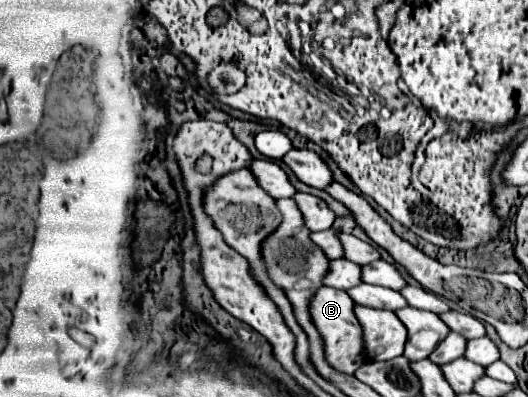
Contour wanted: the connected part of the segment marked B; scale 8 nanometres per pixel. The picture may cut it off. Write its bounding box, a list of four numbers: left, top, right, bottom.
[309,288,365,374]

